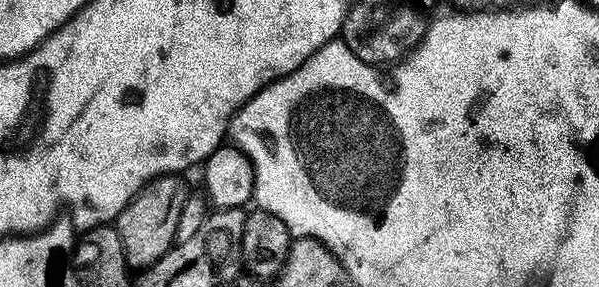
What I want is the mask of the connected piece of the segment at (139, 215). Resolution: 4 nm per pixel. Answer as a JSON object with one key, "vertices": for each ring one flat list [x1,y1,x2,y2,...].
{"vertices":[[166,175,148,181,118,215,115,228,123,243,125,258,134,270,148,271,156,261,169,253,177,241,179,215,183,215,183,203,187,196,181,180,180,176]]}

